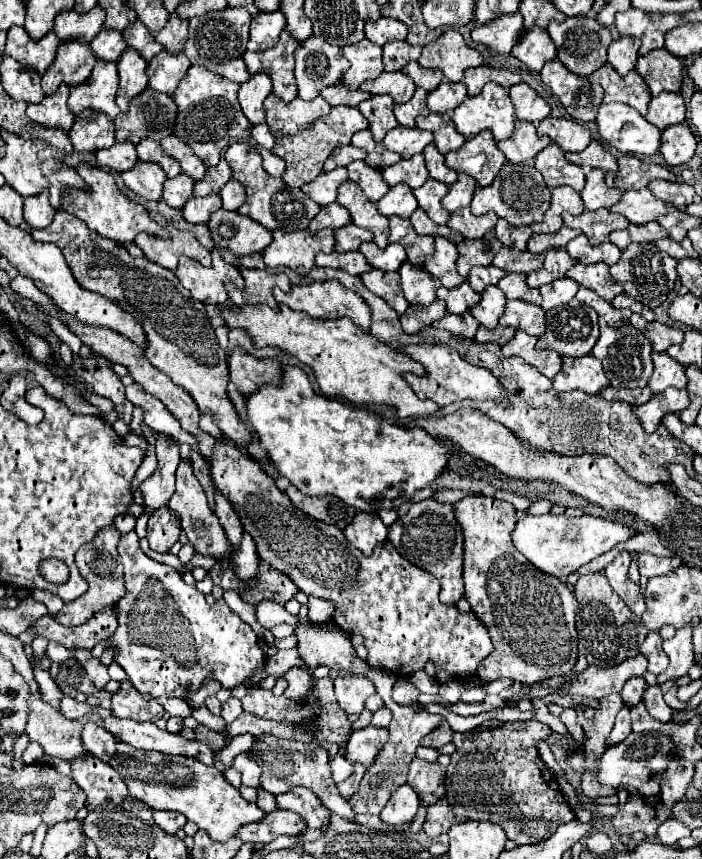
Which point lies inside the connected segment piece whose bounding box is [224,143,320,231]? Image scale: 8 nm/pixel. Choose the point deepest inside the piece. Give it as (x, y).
(270, 201)

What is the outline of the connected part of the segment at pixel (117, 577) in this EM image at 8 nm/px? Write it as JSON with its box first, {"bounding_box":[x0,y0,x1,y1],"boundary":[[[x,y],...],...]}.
{"bounding_box":[54,529,126,627],"boundary":[[[102,529],[102,533],[98,533],[98,537],[94,537],[94,541],[86,543],[76,553],[76,565],[78,565],[80,575],[88,583],[88,591],[84,595],[80,595],[76,601],[66,603],[54,615],[54,619],[58,623],[62,623],[66,627],[76,627],[76,625],[82,625],[84,621],[88,621],[94,613],[102,611],[104,607],[118,603],[118,599],[126,591],[124,579],[122,579],[122,561],[120,561],[120,555],[118,555],[118,541],[120,541],[120,533],[116,529]]]}

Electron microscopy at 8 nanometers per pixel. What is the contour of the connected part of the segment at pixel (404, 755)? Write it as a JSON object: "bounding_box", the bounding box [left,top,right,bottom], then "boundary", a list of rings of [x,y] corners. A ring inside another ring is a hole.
{"bounding_box":[350,667,446,815],"boundary":[[[370,667],[366,677],[376,685],[376,693],[384,699],[386,707],[392,711],[392,723],[388,727],[390,731],[390,739],[388,743],[384,745],[382,749],[382,755],[378,755],[378,761],[374,763],[374,767],[370,767],[362,779],[362,785],[358,787],[358,791],[352,795],[350,799],[350,805],[356,813],[372,813],[372,815],[378,815],[386,801],[392,797],[392,793],[402,785],[406,783],[406,775],[408,775],[408,765],[412,763],[412,759],[416,757],[416,749],[422,741],[422,737],[426,737],[428,733],[432,733],[436,727],[440,727],[440,723],[444,723],[446,719],[442,715],[432,715],[432,713],[426,713],[426,711],[416,711],[414,707],[410,705],[396,705],[392,701],[392,687],[394,687],[394,681],[396,677],[386,671],[386,669],[380,669],[380,667]]]}

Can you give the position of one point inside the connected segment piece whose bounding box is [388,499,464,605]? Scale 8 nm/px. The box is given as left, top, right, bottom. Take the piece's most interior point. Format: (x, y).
(429, 536)

